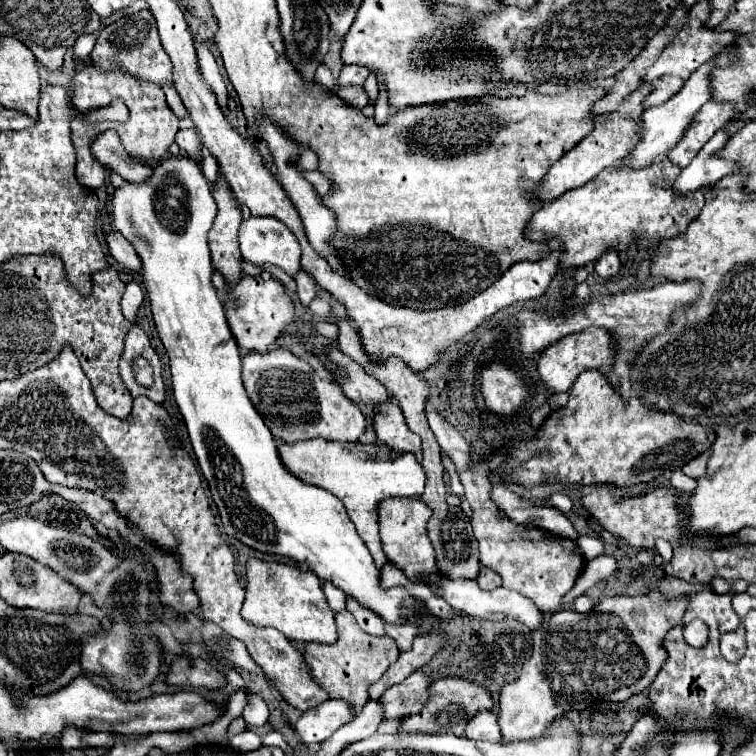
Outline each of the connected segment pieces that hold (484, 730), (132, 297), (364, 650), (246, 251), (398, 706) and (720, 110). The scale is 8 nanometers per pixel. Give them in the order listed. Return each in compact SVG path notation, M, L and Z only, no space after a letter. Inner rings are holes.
M479 711L477 717L473 717L467 723L465 737L475 739L475 741L501 743L501 729L497 725L497 713L493 713L493 711Z
M135 281L127 283L125 295L121 299L121 307L129 321L135 321L135 315L137 315L137 309L141 303L143 303L143 289L139 287L139 283L135 283Z
M343 609L341 613L335 613L335 621L337 621L339 639L331 645L305 643L303 655L305 655L307 665L313 671L315 681L327 689L329 697L341 697L341 699L357 705L357 709L361 709L369 701L369 685L373 685L373 681L379 681L385 675L385 671L389 669L389 665L397 661L399 649L397 649L395 641L387 635L373 637L373 635L365 633L347 609Z
M249 217L247 221L243 221L239 227L239 245L243 259L249 263L273 263L281 267L289 277L295 277L295 273L301 271L299 241L295 233L287 225L281 225L281 221L277 221L275 217Z
M423 669L413 671L405 681L387 689L381 699L385 703L385 719L403 717L421 711L429 699L431 679Z
M709 101L705 107L701 107L701 111L697 113L697 117L693 119L691 127L685 131L685 137L677 143L677 147L669 153L669 159L673 163L677 163L679 167L687 167L691 163L691 159L699 153L699 149L719 131L725 129L727 123L733 121L735 117L735 109L733 105L729 105L727 101L717 103L717 101Z

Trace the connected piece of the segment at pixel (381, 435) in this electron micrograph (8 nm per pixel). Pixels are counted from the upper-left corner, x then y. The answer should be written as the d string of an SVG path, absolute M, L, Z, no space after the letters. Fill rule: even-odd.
M387 403L381 409L377 409L373 427L377 433L377 443L381 445L389 445L393 451L397 453L405 453L411 451L415 455L419 455L421 451L421 437L417 437L417 433L409 431L403 413L397 405Z

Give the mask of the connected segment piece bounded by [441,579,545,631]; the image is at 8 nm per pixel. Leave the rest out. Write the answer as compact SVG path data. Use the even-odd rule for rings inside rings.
M443 579L441 583L443 587L443 597L447 599L447 603L471 617L479 617L479 619L489 619L489 621L505 621L505 619L515 619L523 625L527 625L529 629L541 629L543 625L543 611L537 609L537 605L533 605L533 601L529 601L527 597L513 593L511 589L505 587L497 587L493 591L483 591L477 581L469 581L469 579Z

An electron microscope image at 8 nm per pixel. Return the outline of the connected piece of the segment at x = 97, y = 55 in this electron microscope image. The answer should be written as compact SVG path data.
M147 9L125 15L117 19L115 23L103 27L97 35L97 43L91 51L91 63L101 69L101 71L111 71L111 69L123 69L131 73L133 77L147 79L155 85L163 83L173 83L171 77L171 61L165 49L161 49L161 39L157 37L157 23L153 21L151 13Z

